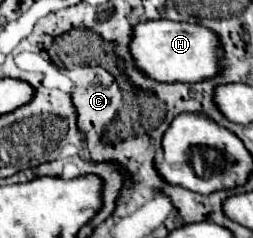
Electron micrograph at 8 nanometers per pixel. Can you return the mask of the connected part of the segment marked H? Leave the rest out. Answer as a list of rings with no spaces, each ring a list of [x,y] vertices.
[[[147,21],[133,29],[131,53],[137,67],[159,83],[199,83],[223,73],[221,59],[225,57],[219,35],[197,23],[181,21]]]

